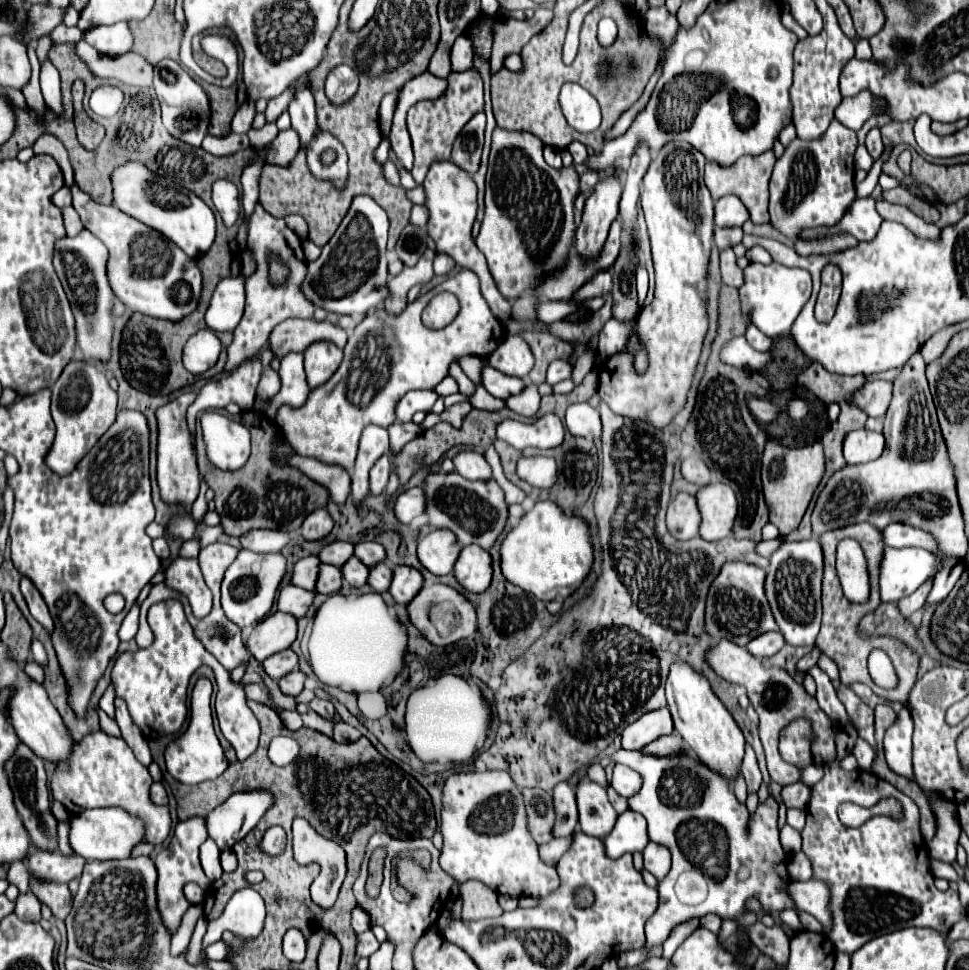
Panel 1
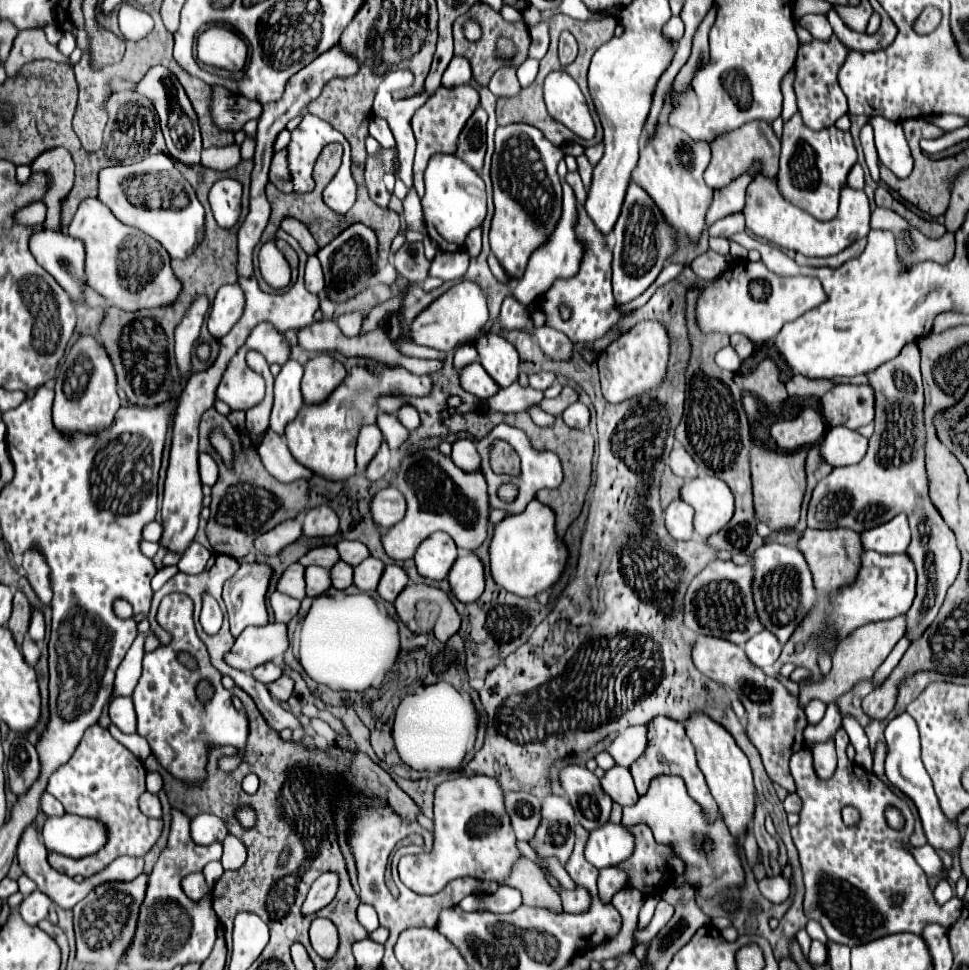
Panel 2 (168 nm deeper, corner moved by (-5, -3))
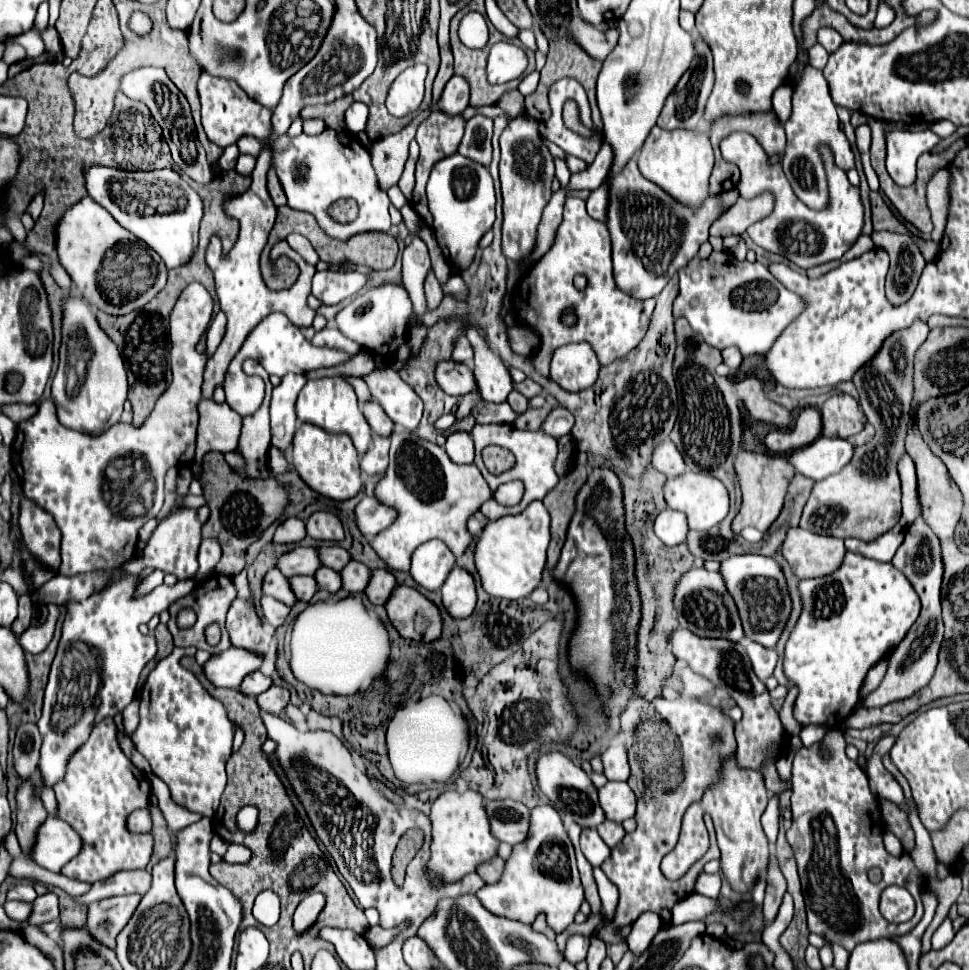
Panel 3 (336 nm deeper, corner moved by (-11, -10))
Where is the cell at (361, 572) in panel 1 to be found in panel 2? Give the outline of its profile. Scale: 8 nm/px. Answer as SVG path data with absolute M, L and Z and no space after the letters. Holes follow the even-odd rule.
M337 561L331 569L331 583L335 589L347 589L353 585L353 567L349 567L345 561Z

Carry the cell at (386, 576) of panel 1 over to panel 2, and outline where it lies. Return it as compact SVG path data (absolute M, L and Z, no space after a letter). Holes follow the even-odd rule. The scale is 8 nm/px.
M367 557L365 561L361 561L361 565L353 567L353 585L359 591L367 591L367 593L375 591L383 567L385 565L381 561L377 561L375 557Z

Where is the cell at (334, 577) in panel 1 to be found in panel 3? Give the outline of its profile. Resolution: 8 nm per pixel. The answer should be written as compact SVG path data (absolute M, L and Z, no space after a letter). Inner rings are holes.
M293 576L291 578L291 588L295 590L295 596L301 602L309 602L313 598L313 594L319 590L313 576Z

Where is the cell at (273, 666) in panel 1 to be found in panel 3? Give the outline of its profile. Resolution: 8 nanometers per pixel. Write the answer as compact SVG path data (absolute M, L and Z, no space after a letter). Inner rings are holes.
M251 672L249 676L245 676L243 684L241 684L241 690L247 694L247 696L259 696L261 692L265 692L267 688L273 686L273 680L271 676L265 676L263 672Z

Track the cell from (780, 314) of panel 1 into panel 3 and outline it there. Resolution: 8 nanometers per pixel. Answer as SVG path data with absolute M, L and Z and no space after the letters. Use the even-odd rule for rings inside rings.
M713 252L707 260L693 258L679 270L681 292L675 298L675 318L685 316L691 328L713 348L741 348L743 356L765 354L779 334L805 310L805 300L783 288L759 262L737 262L731 252Z

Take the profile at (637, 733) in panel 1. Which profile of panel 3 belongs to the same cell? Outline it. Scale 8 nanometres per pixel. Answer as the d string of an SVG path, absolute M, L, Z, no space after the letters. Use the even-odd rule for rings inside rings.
M623 742L609 746L601 754L601 760L605 766L607 780L627 780L629 778L631 768L629 768L629 758L627 758L627 746Z

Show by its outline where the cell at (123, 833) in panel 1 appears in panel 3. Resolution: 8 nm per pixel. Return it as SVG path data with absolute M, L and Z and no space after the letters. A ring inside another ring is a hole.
M47 818L37 832L33 848L33 860L51 870L59 872L69 860L81 852L81 836L63 820Z

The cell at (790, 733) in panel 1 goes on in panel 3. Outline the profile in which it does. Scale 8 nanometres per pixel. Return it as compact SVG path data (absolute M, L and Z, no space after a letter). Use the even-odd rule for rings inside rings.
M829 732L823 742L831 750L831 760L821 760L821 744L813 744L795 754L791 770L793 826L787 830L787 842L791 844L799 866L809 930L831 944L841 944L847 950L869 940L905 936L921 920L921 892L925 888L925 876L913 860L895 858L885 850L885 828L879 812L879 800L869 788L867 774L857 762L847 758L843 734ZM871 868L881 868L881 882L875 884L869 880L867 874ZM889 884L905 886L917 902L915 916L905 924L891 924L879 912L881 892Z

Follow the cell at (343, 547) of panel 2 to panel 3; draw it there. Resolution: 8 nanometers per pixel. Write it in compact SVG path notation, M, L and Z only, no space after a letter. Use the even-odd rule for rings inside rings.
M329 546L329 548L319 548L319 558L323 560L323 566L329 566L333 570L341 570L345 568L353 558L345 548L339 546Z

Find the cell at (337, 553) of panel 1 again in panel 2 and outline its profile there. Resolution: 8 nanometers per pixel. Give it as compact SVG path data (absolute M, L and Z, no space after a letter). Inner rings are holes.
M315 547L315 549L309 549L297 563L301 563L303 567L319 565L323 569L331 569L337 563L337 559L339 555L335 547Z

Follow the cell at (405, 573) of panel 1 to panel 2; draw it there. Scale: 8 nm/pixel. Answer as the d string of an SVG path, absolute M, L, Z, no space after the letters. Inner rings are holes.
M387 565L383 569L381 581L377 585L377 593L385 601L395 601L395 597L403 591L407 581L409 581L409 577L407 577L407 573L399 565Z

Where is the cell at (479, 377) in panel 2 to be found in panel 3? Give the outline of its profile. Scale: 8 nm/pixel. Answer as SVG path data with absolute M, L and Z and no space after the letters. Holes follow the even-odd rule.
M439 362L435 372L437 384L451 396L463 396L469 392L477 392L477 380L471 368L459 362Z

